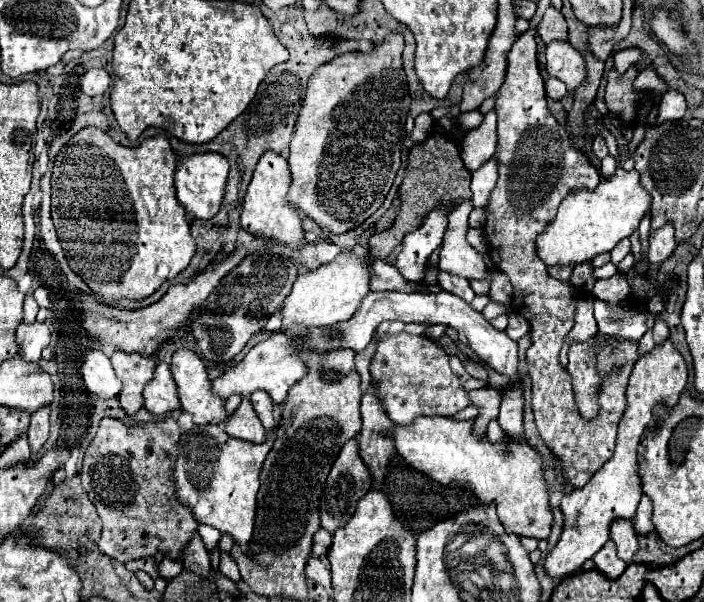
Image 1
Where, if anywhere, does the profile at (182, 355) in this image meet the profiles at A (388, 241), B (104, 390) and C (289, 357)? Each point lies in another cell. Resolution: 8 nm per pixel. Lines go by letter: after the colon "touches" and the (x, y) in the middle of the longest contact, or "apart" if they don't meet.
A: apart
B: apart
C: touches (216, 393)

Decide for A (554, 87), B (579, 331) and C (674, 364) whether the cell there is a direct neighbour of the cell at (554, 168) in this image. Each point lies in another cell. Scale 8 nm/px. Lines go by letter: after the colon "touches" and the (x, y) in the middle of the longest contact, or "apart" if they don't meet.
A: touches (544, 87)
B: touches (570, 330)
C: touches (617, 428)

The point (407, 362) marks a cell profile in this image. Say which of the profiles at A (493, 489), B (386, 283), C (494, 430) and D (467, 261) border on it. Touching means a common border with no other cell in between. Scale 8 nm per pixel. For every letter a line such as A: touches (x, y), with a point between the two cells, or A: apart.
A: touches (423, 416)
B: apart
C: apart
D: apart

